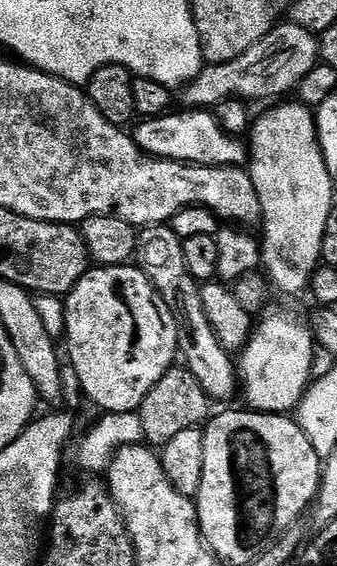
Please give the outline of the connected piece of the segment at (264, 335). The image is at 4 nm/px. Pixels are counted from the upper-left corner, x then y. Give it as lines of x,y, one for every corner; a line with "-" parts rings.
286,310
269,314
261,319
263,322
259,326
257,323
253,327
249,340
240,351
240,378
244,383
244,394
246,390
245,405
251,411
285,415
293,411
298,401
306,395
306,387
315,373
316,343
313,329
303,319
302,323
296,315

